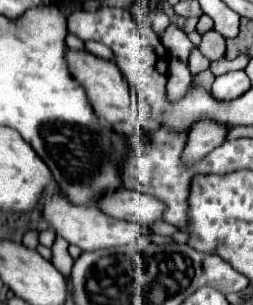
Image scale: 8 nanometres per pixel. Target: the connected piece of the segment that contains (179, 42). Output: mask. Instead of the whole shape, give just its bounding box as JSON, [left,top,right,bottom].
[161,24,195,62]

